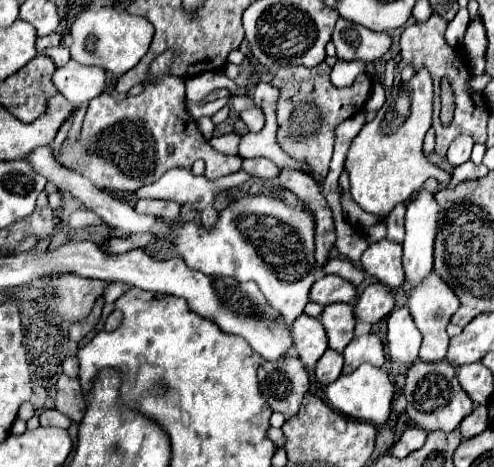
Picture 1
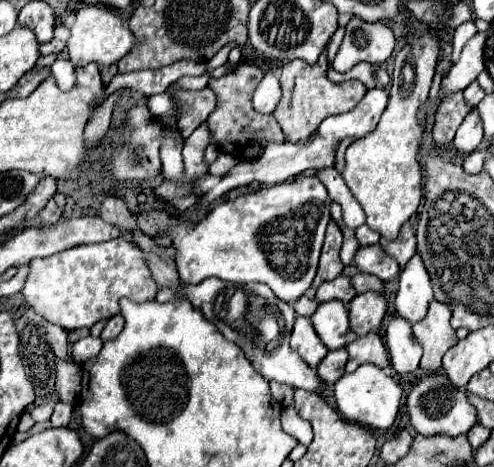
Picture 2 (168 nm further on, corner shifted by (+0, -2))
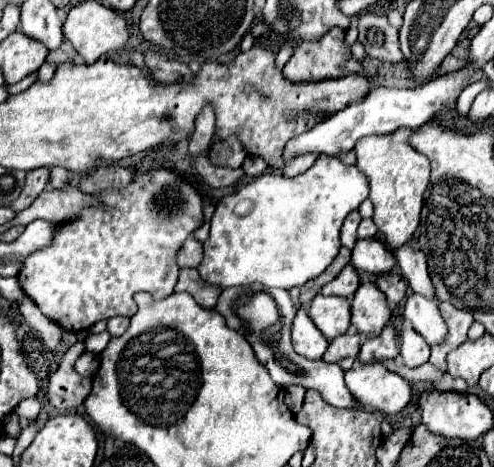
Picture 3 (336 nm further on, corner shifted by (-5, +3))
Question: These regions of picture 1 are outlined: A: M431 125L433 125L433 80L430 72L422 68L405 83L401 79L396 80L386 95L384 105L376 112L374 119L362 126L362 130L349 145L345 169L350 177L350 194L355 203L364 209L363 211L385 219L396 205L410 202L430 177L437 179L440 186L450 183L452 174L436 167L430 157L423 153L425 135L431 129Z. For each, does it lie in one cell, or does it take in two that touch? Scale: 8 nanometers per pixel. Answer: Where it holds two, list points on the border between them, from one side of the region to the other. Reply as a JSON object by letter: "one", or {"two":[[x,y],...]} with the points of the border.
{"A":"one"}

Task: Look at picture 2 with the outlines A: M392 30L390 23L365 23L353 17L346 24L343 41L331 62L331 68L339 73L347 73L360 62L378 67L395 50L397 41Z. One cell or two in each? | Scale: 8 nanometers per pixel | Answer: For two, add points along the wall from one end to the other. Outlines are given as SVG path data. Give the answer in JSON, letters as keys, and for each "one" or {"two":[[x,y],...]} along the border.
{"A":"one"}

